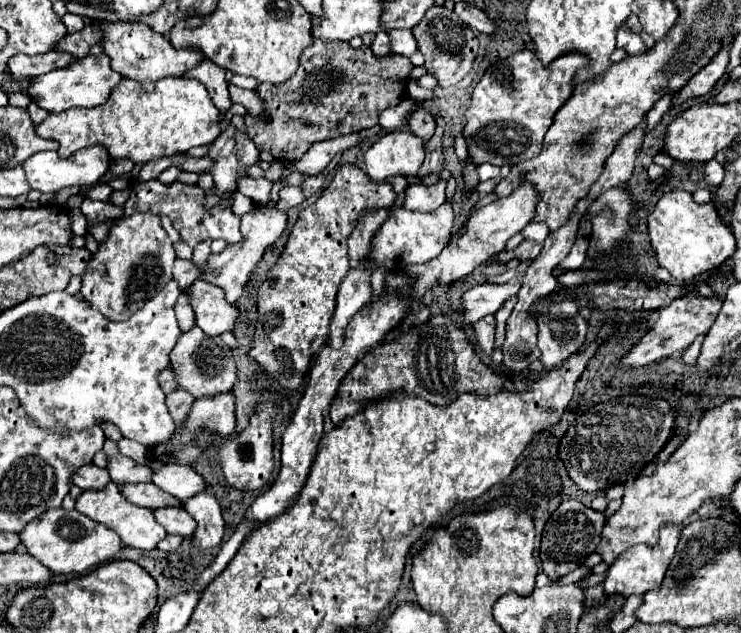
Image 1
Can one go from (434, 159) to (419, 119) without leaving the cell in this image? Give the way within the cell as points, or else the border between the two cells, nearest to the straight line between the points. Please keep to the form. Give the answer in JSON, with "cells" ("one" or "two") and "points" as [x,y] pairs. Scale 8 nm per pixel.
{"cells":"two","points":[[425,143],[428,142],[430,138],[432,138],[436,129],[434,113]]}

